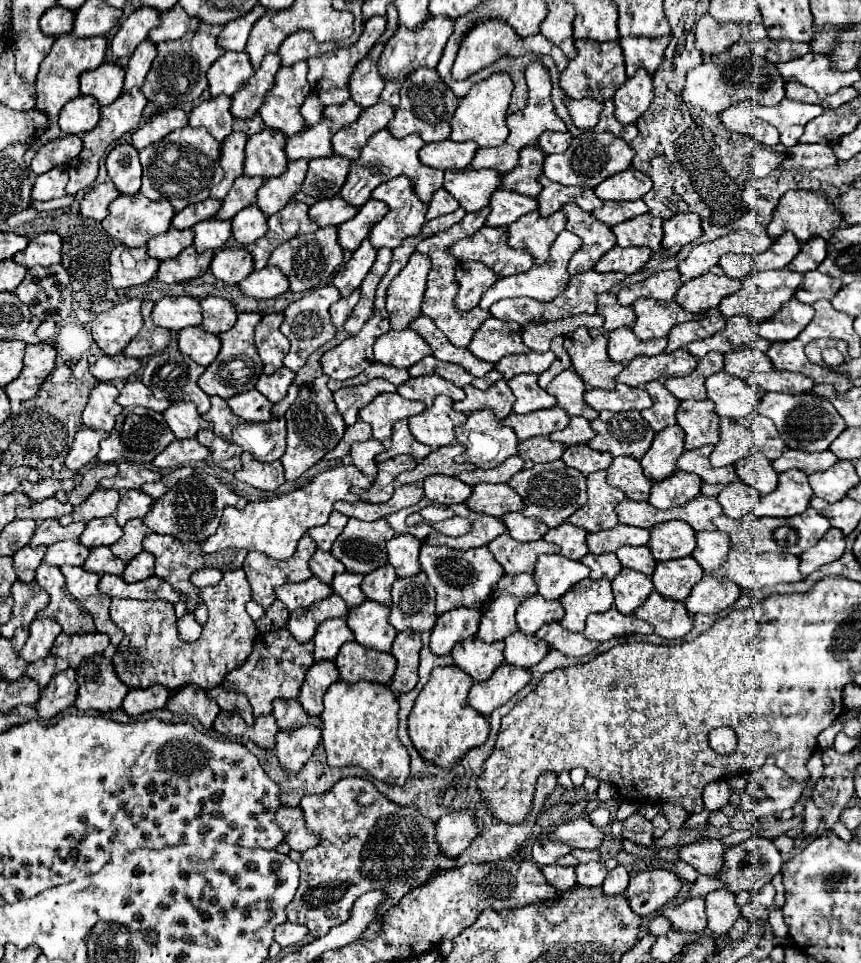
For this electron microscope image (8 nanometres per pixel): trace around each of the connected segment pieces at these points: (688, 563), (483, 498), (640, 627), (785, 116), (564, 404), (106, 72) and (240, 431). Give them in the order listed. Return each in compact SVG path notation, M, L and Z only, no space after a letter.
M693 557L659 561L651 575L655 591L673 601L685 601L693 585L703 577L703 569Z
M481 483L473 487L471 497L465 505L475 513L485 513L493 517L503 517L511 511L521 511L523 501L509 485L489 485Z
M611 607L605 613L591 613L591 617L587 617L587 627L583 633L587 639L601 643L627 633L649 635L653 633L653 629L651 625L647 625L647 621L641 621L635 615L623 615L615 607Z
M783 99L773 107L757 107L757 115L763 121L777 127L777 131L781 133L781 143L785 147L797 145L805 125L821 113L823 113L821 105L811 105L793 99Z
M573 369L559 373L547 387L547 393L553 395L557 399L557 405L561 409L565 409L569 415L581 415L587 421L593 421L599 417L599 411L585 405L585 401L583 401L585 391L587 391L587 387L585 387L583 379Z
M103 63L93 71L85 71L81 75L81 93L91 95L99 101L99 105L111 105L123 89L125 71L115 63Z
M291 385L285 399L273 405L271 421L267 421L267 423L243 423L243 425L235 427L233 443L243 447L243 451L249 451L259 461L277 461L277 459L281 459L285 455L285 411L297 399L299 389L301 389L301 385Z

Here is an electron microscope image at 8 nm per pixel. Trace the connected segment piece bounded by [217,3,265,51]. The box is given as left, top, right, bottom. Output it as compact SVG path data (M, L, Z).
M255 5L255 9L251 9L251 13L223 25L219 37L217 37L217 45L225 51L245 51L247 47L247 39L249 39L249 33L253 29L253 25L263 17L265 9L263 5Z

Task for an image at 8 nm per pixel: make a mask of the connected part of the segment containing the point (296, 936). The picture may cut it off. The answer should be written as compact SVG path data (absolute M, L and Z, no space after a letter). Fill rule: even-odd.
M285 921L283 925L277 925L277 927L275 927L275 941L277 941L281 947L295 945L295 943L299 943L305 935L307 935L307 927L299 925L299 923Z

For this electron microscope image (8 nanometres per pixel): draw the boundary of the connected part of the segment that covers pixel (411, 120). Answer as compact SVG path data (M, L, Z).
M421 67L415 73L411 73L401 87L401 105L395 111L395 117L389 121L387 129L395 137L407 137L411 133L417 133L425 143L445 141L449 139L449 125L451 117L457 109L459 101L457 97L439 81L439 75L431 67Z

